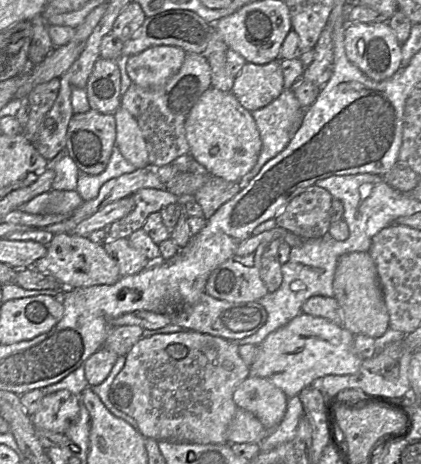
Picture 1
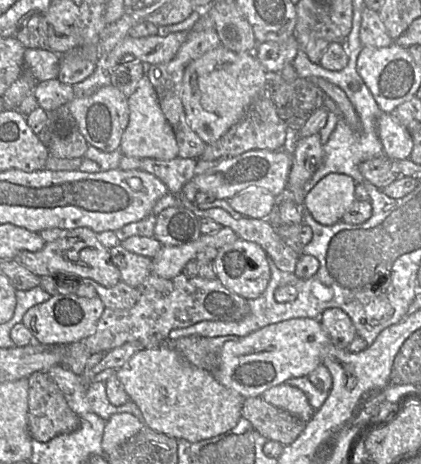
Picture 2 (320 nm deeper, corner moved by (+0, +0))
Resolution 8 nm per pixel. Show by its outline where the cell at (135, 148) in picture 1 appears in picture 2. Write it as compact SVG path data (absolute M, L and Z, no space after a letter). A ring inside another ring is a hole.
M144 74L135 92L128 97L129 122L121 137L119 151L122 155L138 159L154 158L172 160L178 157L175 133L159 105L156 91Z

